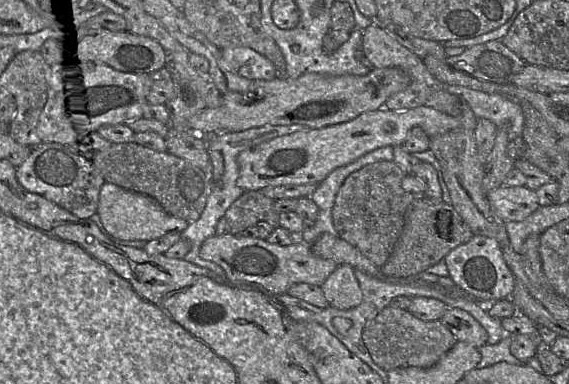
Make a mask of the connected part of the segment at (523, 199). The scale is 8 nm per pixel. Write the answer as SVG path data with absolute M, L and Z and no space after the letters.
M499 186L489 191L487 200L504 222L522 221L540 206L536 191L523 186Z

